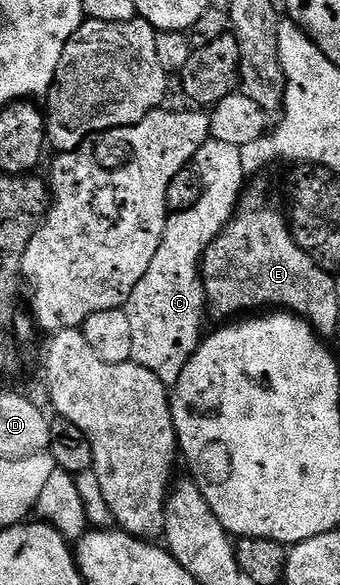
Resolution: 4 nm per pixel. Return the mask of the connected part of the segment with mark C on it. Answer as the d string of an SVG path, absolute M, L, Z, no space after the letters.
M210 138L198 150L194 167L204 183L204 193L190 210L169 215L166 230L162 234L162 246L158 246L158 254L154 254L154 262L150 262L150 270L146 270L146 278L142 278L138 286L134 286L134 294L130 294L126 305L134 345L131 363L146 366L146 370L156 374L162 383L169 386L176 385L182 370L186 370L186 362L190 362L190 358L195 354L205 331L206 301L202 279L204 255L218 238L218 234L223 232L224 225L232 219L246 188L242 154L238 146L229 146L227 142L218 142Z

